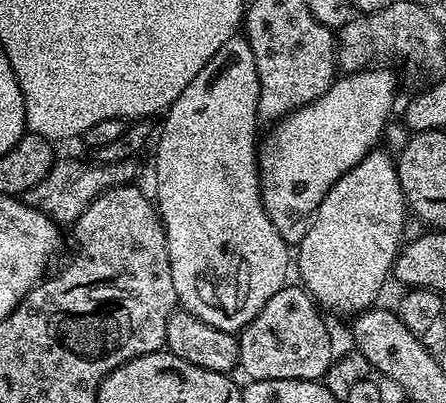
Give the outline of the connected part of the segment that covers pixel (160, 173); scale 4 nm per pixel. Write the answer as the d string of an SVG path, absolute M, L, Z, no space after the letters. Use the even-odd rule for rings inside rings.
M243 36L231 38L226 40L226 44L222 44L222 48L218 48L218 52L214 52L214 56L210 56L210 60L202 68L202 72L198 72L198 76L194 76L194 80L190 80L190 84L186 84L186 88L182 88L178 100L174 100L163 115L163 118L165 117L164 123L158 126L158 137L155 139L157 142L154 205L160 215L160 221L164 224L164 235L168 241L170 276L174 276L174 292L177 303L194 316L198 316L198 320L206 320L206 324L211 324L214 328L235 334L243 330L246 324L250 324L250 320L254 320L254 316L258 316L258 312L262 312L266 300L270 300L270 296L274 296L274 292L281 290L289 281L288 270L290 274L289 243L284 242L282 236L278 236L278 228L274 228L274 224L264 207L264 199L260 196L258 138L256 142L256 122L258 123L260 112L259 99L260 85L258 84L258 68L254 64L254 52L250 52L247 38Z

